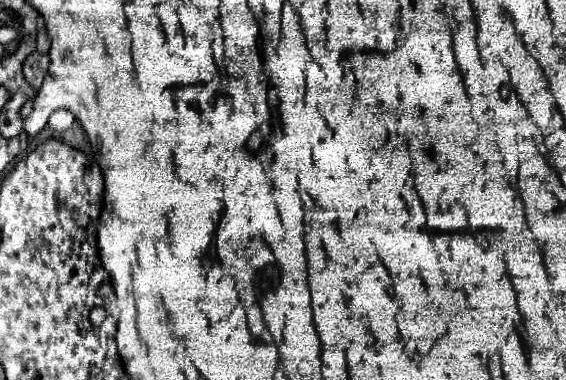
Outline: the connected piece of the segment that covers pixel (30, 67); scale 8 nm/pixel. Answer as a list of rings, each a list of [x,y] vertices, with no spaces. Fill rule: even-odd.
[[[36,51],[36,53],[28,55],[26,61],[24,61],[24,77],[26,77],[26,81],[30,85],[38,87],[38,83],[42,81],[42,77],[44,77],[44,73],[48,69],[48,63],[50,63],[50,59],[48,59],[46,53]]]

